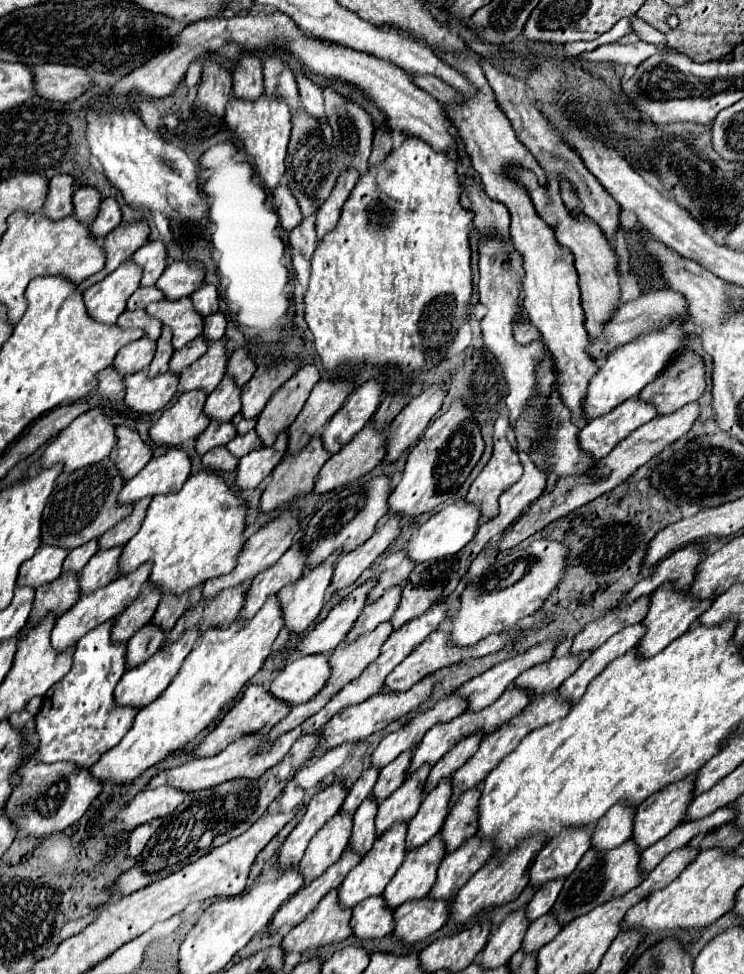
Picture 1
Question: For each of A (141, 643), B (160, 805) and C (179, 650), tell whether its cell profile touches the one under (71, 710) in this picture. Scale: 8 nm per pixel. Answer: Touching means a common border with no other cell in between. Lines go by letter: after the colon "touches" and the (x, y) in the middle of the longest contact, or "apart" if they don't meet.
A: touches (125, 656)
B: apart
C: touches (113, 695)

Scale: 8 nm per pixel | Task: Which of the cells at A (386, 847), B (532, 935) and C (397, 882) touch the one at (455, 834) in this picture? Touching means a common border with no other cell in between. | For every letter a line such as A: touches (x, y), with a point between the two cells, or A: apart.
A: apart
B: apart
C: touches (442, 843)

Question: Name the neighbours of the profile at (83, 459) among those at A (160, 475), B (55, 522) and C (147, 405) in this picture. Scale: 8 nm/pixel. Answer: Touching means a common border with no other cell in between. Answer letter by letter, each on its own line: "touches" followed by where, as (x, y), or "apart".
A: apart
B: touches (86, 467)
C: apart

